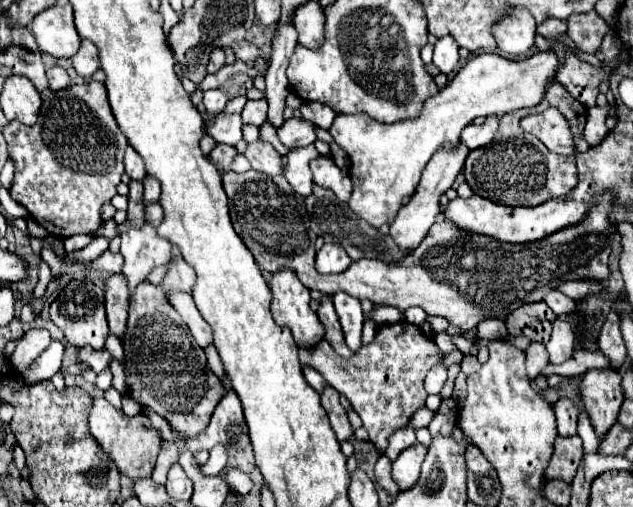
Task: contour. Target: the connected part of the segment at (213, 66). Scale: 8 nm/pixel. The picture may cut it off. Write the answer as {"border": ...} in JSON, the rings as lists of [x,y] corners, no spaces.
{"border":[[[216,48],[216,50],[210,54],[210,62],[208,62],[208,74],[218,72],[218,70],[220,70],[224,64],[226,64],[226,60],[224,60],[224,50]]]}

